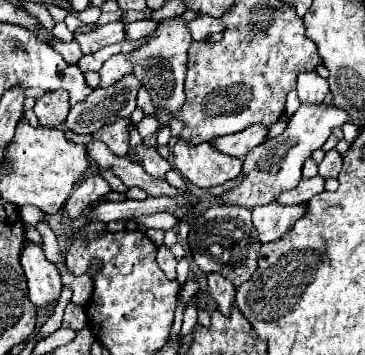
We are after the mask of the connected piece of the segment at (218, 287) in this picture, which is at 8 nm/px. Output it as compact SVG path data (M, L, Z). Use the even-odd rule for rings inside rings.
M212 272L212 274L208 274L208 288L210 288L212 298L218 304L218 310L222 314L230 314L230 310L234 306L234 294L236 294L234 284L226 282L226 278L222 278L220 274Z

